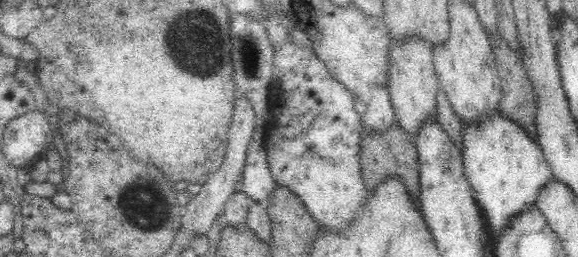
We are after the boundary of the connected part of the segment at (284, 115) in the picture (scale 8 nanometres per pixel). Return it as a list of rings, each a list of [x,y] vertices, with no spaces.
[[[284,40],[273,55],[272,81],[270,81],[270,107],[272,123],[265,137],[267,164],[275,183],[287,187],[306,206],[312,219],[321,229],[344,231],[366,201],[366,187],[362,183],[360,165],[361,117],[354,110],[352,93],[336,81],[329,69],[317,57],[297,43]]]

